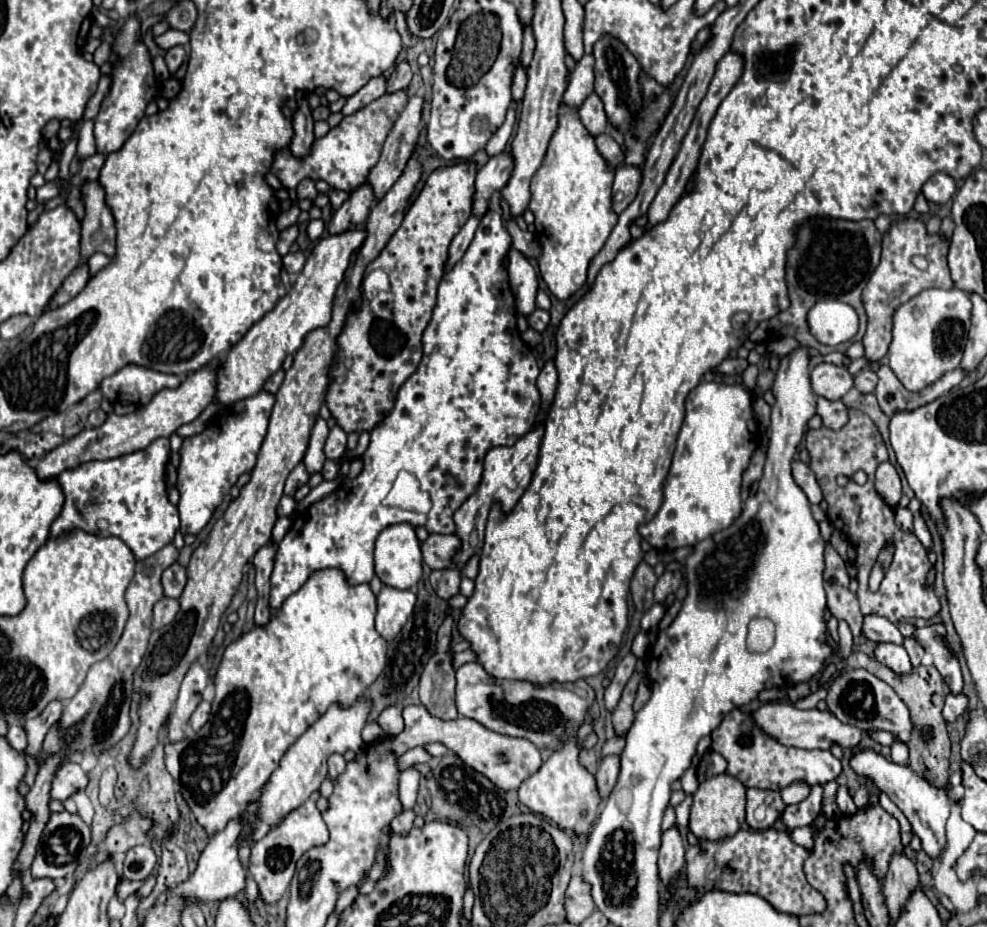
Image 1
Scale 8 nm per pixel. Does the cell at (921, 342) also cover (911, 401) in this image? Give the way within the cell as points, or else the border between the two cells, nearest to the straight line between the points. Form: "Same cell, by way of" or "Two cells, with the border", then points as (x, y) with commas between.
Two cells, with the border (887, 362), (894, 375), (900, 380), (900, 383), (908, 391), (913, 392), (923, 391), (926, 387), (937, 383), (946, 373), (959, 368)

